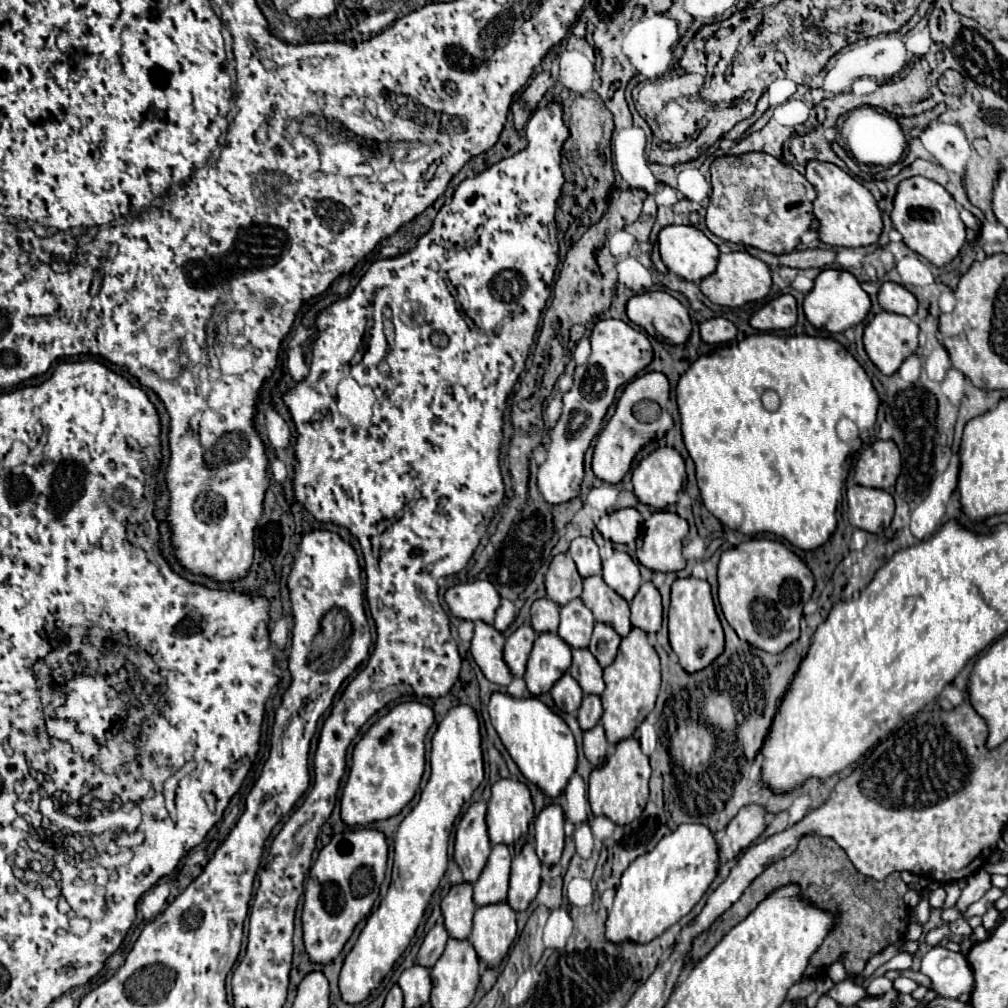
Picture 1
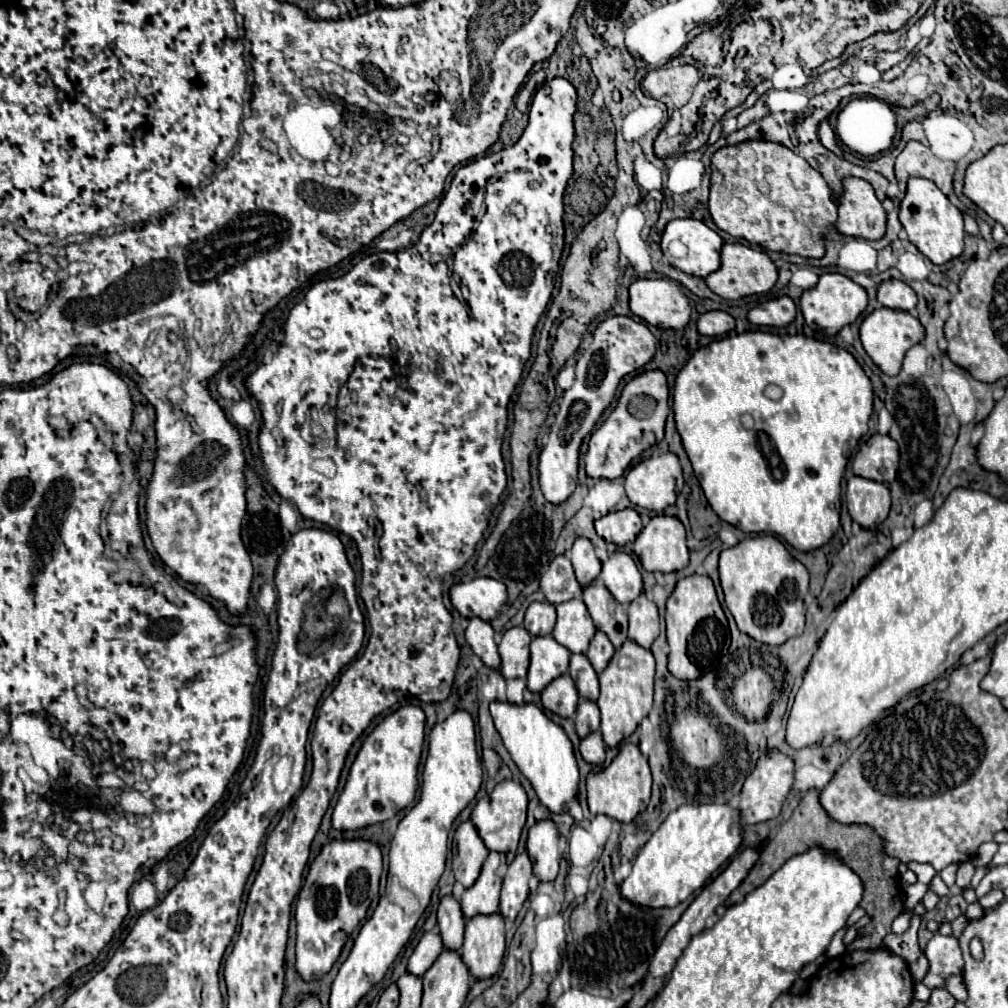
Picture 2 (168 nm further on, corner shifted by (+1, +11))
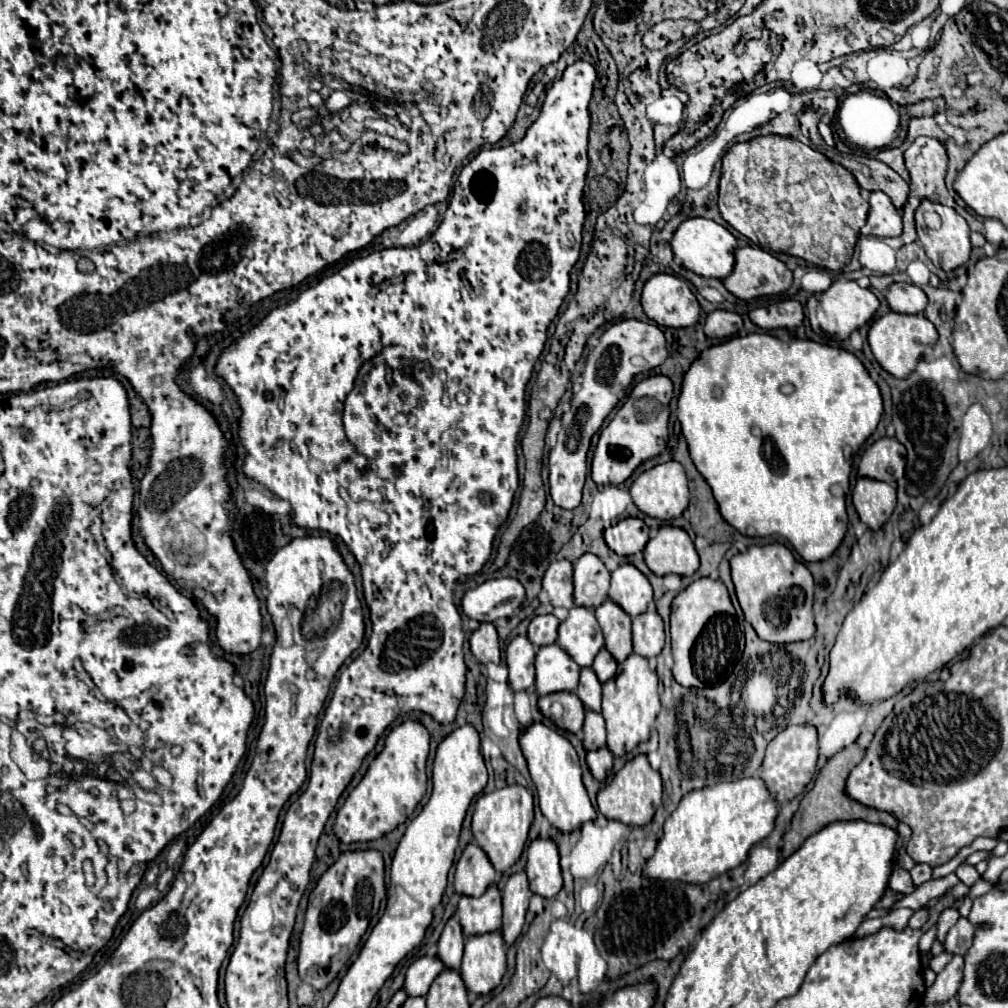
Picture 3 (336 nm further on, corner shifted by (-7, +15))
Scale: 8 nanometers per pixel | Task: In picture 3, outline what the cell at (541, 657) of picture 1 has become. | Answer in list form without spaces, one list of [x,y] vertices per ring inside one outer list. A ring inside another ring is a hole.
[[[556,643],[544,645],[536,653],[536,691],[548,695],[556,691],[576,691],[580,667]]]

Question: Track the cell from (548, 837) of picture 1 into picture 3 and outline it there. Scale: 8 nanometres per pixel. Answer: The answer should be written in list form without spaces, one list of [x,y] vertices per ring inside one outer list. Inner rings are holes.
[[[552,837],[534,839],[528,849],[526,873],[532,893],[542,897],[554,897],[562,889],[562,869],[558,845]]]

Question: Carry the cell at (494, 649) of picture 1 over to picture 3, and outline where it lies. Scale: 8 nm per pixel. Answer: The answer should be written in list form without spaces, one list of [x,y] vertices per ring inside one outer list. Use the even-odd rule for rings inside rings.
[[[480,623],[480,627],[470,637],[470,649],[482,663],[500,663],[500,643],[496,627],[492,623]]]

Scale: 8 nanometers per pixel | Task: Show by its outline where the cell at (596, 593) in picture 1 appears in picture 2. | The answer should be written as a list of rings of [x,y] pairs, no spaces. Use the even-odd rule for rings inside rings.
[[[596,581],[588,589],[584,589],[584,603],[596,629],[606,633],[614,649],[618,651],[626,641],[626,629],[628,629],[626,607],[616,603],[612,593],[608,593],[608,589]]]

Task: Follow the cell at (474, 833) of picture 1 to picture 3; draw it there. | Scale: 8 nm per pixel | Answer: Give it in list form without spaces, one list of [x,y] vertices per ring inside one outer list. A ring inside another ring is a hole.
[[[470,841],[456,865],[454,889],[460,895],[480,897],[494,881],[496,881],[494,865],[488,861],[488,855],[480,849],[480,845],[476,845],[476,841]]]

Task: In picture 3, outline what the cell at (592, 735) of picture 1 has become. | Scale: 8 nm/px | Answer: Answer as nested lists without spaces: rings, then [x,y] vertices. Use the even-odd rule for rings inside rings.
[[[604,747],[604,749],[596,749],[596,751],[588,751],[586,761],[588,761],[588,767],[590,767],[594,779],[602,781],[602,779],[606,779],[606,775],[612,771],[614,755],[610,753],[608,747]]]

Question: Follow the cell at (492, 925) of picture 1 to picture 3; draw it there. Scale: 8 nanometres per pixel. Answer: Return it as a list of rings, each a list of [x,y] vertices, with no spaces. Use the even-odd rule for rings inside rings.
[[[500,929],[466,939],[460,973],[466,989],[478,995],[490,993],[500,985],[506,973],[506,945]]]

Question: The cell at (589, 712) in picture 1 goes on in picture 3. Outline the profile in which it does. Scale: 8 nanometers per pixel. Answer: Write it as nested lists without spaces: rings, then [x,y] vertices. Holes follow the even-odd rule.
[[[586,711],[586,721],[584,721],[584,747],[586,749],[598,749],[602,745],[606,745],[606,723],[602,713],[596,711]]]

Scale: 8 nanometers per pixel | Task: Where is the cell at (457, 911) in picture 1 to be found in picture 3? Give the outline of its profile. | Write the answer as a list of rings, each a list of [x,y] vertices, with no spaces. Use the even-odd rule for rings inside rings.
[[[452,915],[438,941],[438,957],[446,967],[458,969],[462,961],[462,951],[464,951],[464,933],[460,929],[458,917]]]

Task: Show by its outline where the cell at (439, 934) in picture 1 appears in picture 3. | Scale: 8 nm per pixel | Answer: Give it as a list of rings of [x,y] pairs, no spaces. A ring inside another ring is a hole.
[[[420,957],[414,961],[406,971],[404,989],[408,995],[426,995],[430,983],[436,979],[436,975],[444,969],[444,963],[438,957]]]

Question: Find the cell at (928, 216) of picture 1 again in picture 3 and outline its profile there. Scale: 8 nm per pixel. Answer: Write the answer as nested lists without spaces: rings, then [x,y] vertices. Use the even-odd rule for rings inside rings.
[[[924,199],[924,201],[918,205],[914,219],[916,219],[918,239],[922,241],[926,255],[930,257],[930,261],[932,261],[936,267],[940,267],[940,269],[944,269],[944,271],[952,271],[952,269],[956,269],[956,267],[960,267],[960,265],[964,265],[964,263],[968,261],[970,249],[972,249],[972,245],[970,245],[970,227],[968,227],[966,219],[964,219],[956,209],[946,207],[946,205],[942,205],[942,203],[938,203],[938,201],[932,201],[932,199]],[[924,213],[936,213],[936,215],[940,217],[940,227],[938,227],[938,229],[930,229],[930,227],[924,223]]]

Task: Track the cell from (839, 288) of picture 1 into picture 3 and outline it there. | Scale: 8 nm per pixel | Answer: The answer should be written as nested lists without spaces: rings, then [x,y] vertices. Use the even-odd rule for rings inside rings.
[[[836,279],[826,291],[816,293],[810,297],[810,301],[806,303],[808,309],[808,319],[812,321],[812,311],[816,315],[816,321],[820,325],[820,329],[828,335],[836,335],[838,339],[848,339],[848,335],[862,327],[866,321],[872,319],[872,315],[876,313],[880,301],[878,297],[870,291],[870,289],[862,289],[856,281],[848,281],[848,279]]]

